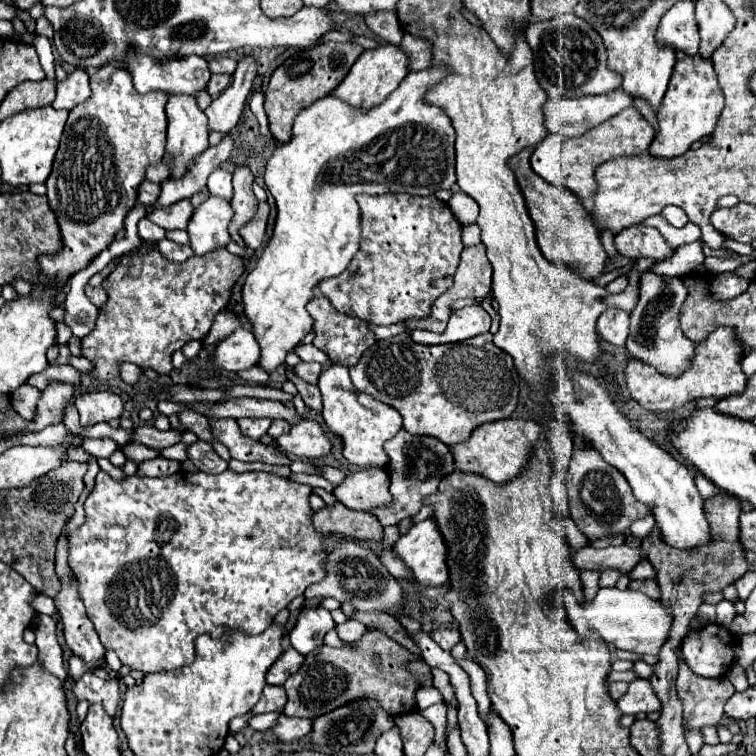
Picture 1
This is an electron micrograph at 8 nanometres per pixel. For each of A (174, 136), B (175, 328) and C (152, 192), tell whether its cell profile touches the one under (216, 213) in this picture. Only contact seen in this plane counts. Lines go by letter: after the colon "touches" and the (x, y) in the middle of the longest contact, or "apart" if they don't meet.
A: apart
B: touches (208, 252)
C: apart

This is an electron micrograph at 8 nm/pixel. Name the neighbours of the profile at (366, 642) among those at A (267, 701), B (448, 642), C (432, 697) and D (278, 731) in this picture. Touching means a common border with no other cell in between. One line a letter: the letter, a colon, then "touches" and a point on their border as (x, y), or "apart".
A: touches (286, 698)
B: apart
C: touches (415, 698)
D: touches (296, 716)

